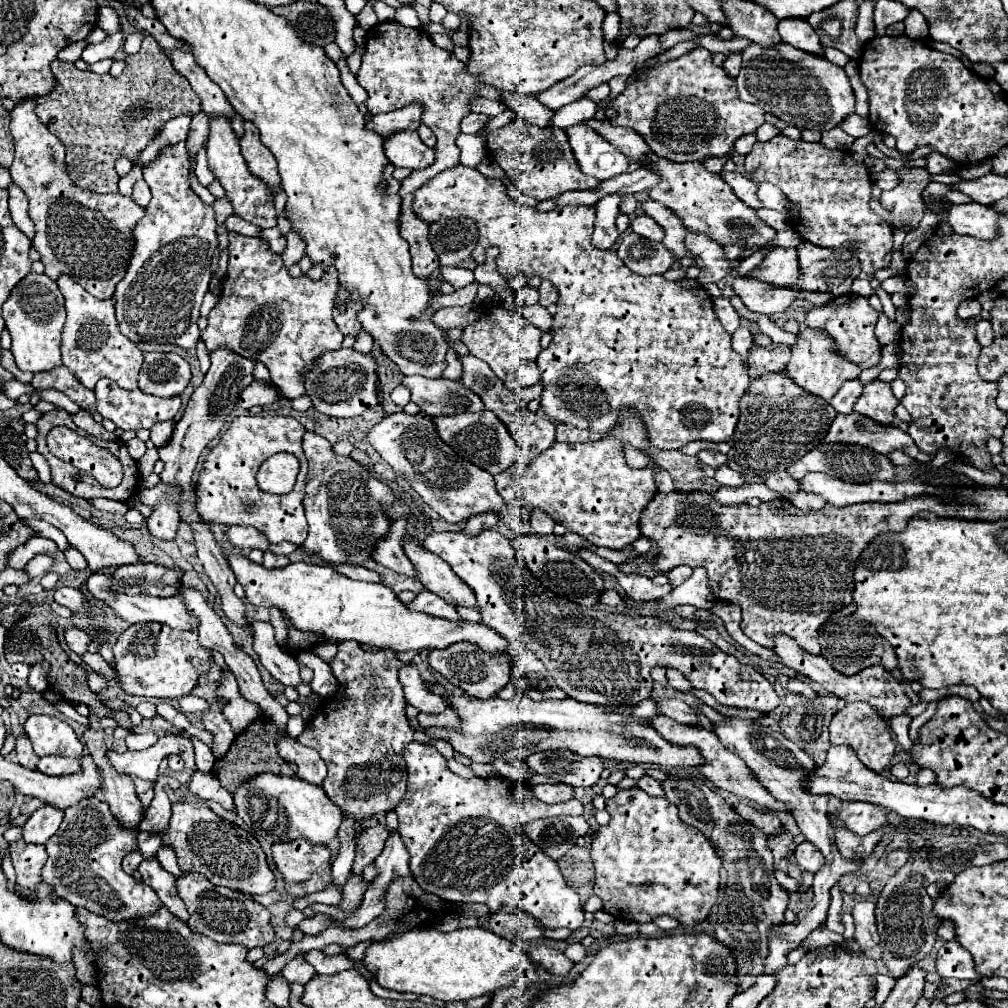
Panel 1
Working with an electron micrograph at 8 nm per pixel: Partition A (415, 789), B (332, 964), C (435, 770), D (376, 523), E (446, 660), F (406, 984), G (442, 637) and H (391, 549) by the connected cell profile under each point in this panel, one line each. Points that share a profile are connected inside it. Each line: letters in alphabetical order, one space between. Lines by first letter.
A C
B
D
E
F
G
H

